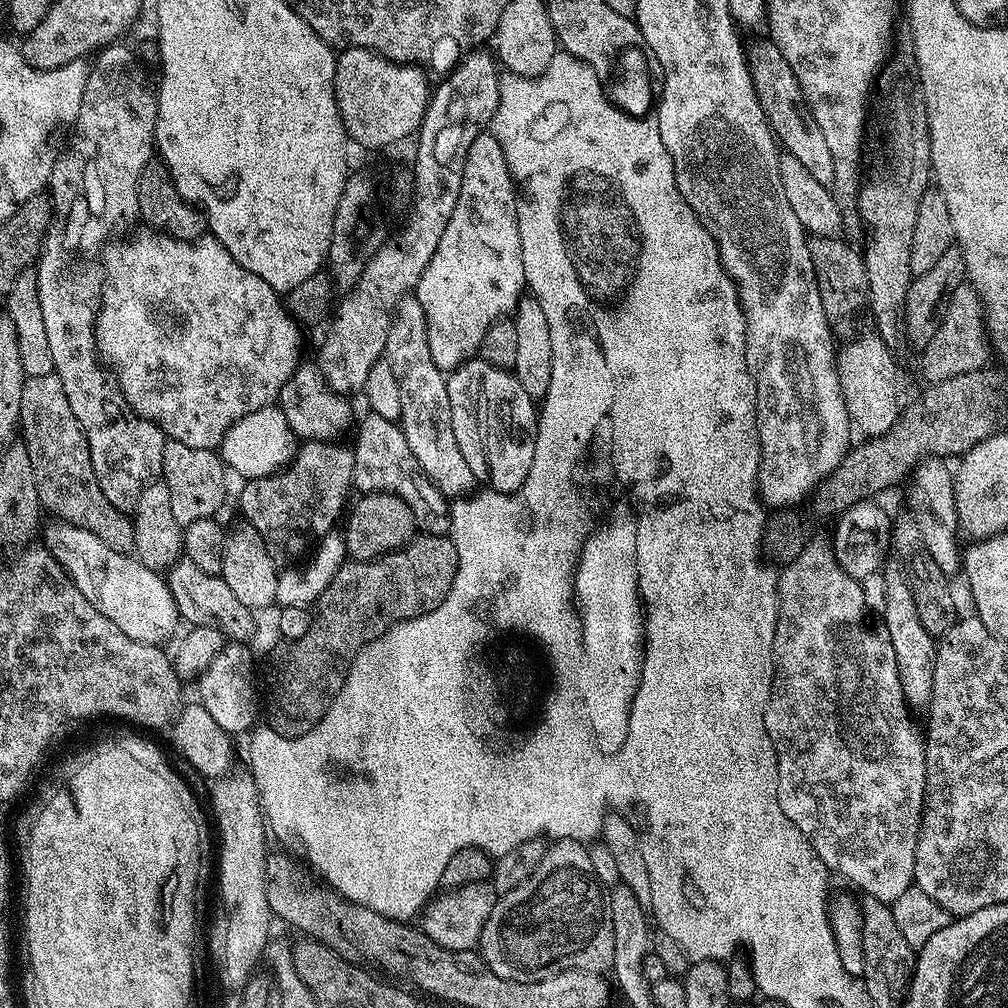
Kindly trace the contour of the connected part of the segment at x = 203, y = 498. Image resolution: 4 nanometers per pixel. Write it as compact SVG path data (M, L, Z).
M168 440L162 450L162 479L170 492L170 510L181 526L198 518L215 517L224 504L224 472L226 465L210 448L186 446L177 440Z

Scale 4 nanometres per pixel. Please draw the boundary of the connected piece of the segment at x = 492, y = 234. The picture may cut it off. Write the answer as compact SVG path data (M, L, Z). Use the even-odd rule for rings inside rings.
M481 130L478 138L470 142L470 150L464 159L454 210L445 220L440 241L414 289L416 301L426 314L430 358L434 358L434 366L451 370L473 359L480 351L482 338L486 338L486 330L490 330L497 320L511 317L521 296L525 295L516 198L516 184L506 164L506 154L502 154L502 146L498 146L498 138L494 138L491 131Z

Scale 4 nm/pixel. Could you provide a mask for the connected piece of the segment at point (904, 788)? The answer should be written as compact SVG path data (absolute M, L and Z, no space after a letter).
M827 539L808 542L796 557L783 565L776 582L776 629L772 643L772 671L764 725L776 755L778 802L782 806L782 814L786 814L786 818L790 818L790 822L794 822L796 829L808 839L813 852L829 873L837 872L838 875L845 876L850 883L861 888L864 896L872 896L878 902L891 906L914 884L914 850L924 806L926 770L921 733L919 736L916 732L896 732L896 723L906 719L910 715L910 709L904 703L902 682L898 682L898 668L888 635L877 625L875 628L868 619L870 613L860 581L850 578L850 574L846 574L846 570L838 566Z

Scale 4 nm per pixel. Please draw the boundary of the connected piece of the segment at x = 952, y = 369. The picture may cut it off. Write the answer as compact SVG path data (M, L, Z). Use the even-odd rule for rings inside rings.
M962 282L953 292L949 292L940 318L934 330L934 338L919 353L920 368L925 381L935 382L956 378L967 372L978 372L985 367L990 356L990 341L984 323L984 305L971 284Z

